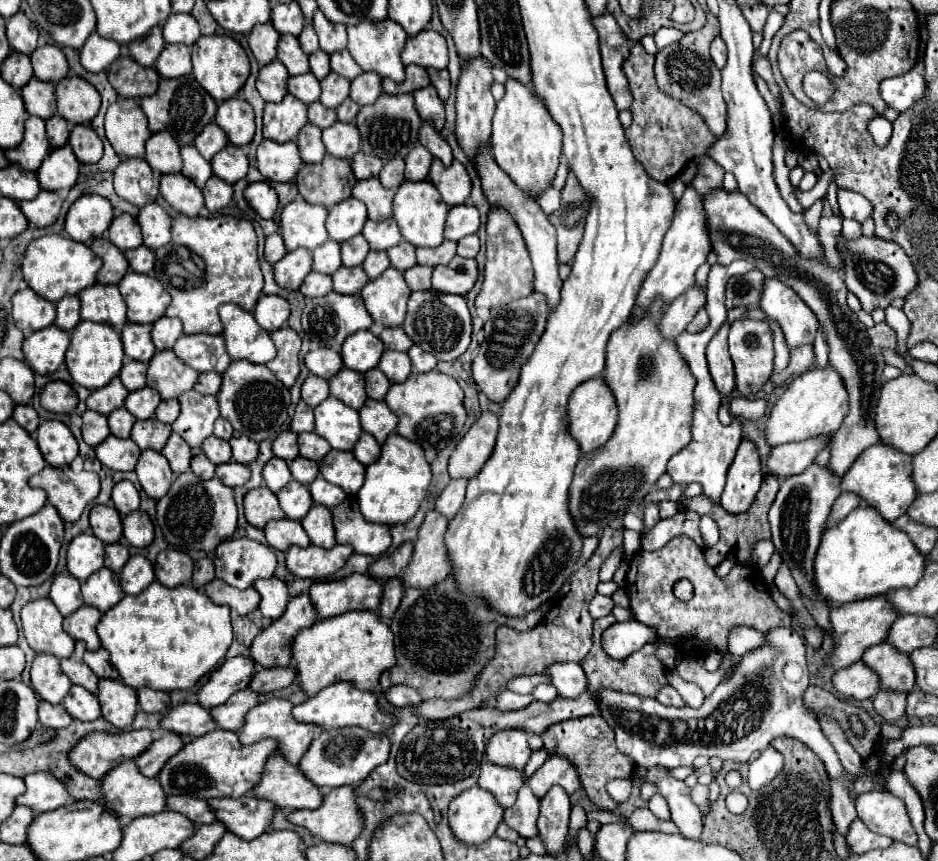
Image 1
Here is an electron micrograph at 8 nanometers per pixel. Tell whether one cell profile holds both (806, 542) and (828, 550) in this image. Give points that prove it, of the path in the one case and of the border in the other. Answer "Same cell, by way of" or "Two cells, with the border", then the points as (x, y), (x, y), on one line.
Two cells, with the border (824, 530), (821, 544), (819, 544), (819, 549), (815, 554), (813, 566), (813, 583), (816, 591), (824, 598), (824, 601)

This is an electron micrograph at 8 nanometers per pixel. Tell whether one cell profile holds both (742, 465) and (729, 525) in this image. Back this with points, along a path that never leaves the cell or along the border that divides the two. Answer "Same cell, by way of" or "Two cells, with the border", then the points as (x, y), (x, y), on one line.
Two cells, with the border (720, 505), (724, 508), (725, 512), (732, 515), (747, 513), (747, 510), (754, 504), (764, 477)

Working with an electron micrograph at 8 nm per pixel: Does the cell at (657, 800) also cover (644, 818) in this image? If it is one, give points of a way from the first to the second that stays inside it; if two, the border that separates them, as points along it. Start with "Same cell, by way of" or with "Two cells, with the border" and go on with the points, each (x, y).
Two cells, with the border (648, 806), (649, 809), (653, 812), (653, 814), (655, 814), (658, 818), (664, 819), (666, 821), (672, 820)

